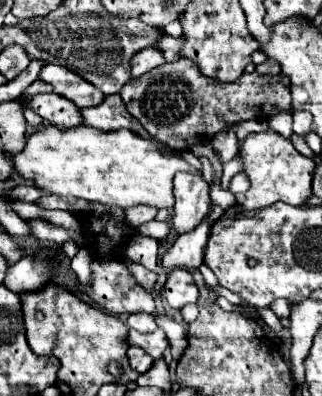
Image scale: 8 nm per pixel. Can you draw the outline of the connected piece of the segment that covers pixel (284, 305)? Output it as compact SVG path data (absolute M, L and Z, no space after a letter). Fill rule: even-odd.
M276 299L270 303L270 309L276 313L276 317L290 317L290 301L288 299Z

